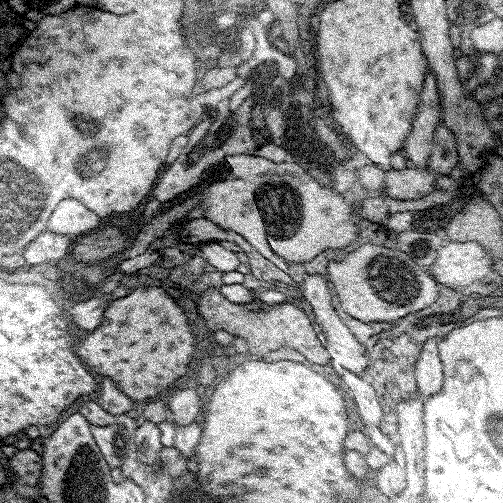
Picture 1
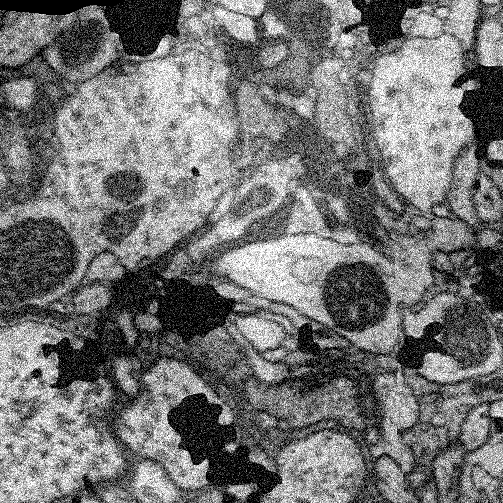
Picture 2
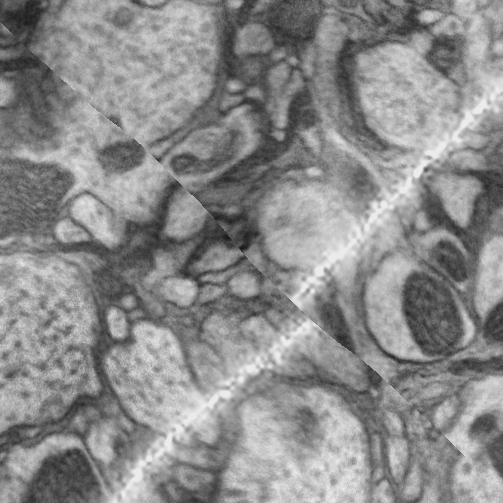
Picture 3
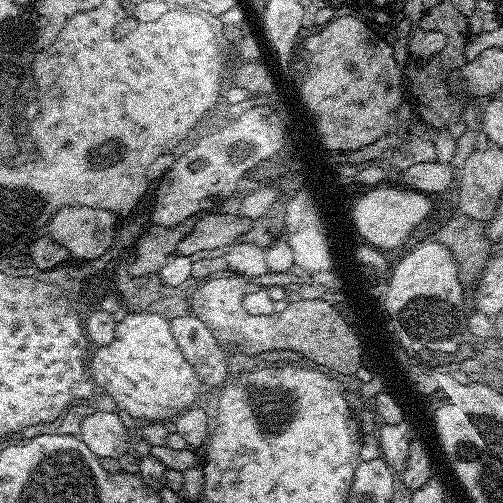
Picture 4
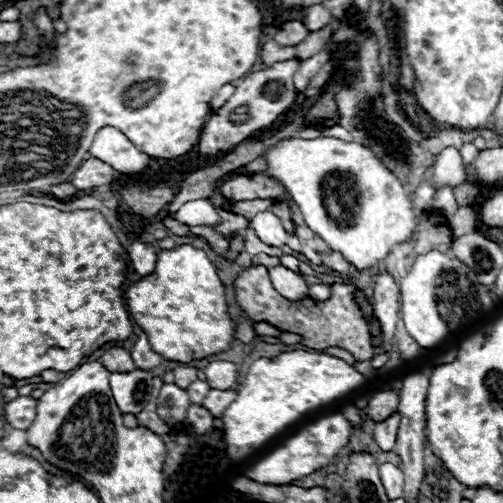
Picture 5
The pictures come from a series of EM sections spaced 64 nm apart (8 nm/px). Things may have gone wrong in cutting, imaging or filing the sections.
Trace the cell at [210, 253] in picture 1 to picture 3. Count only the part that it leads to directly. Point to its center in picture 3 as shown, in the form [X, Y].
[247, 285]

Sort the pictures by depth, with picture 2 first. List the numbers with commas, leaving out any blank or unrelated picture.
2, 1, 5, 3, 4

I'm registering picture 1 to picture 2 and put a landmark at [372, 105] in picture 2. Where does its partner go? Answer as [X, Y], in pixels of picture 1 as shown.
[319, 50]

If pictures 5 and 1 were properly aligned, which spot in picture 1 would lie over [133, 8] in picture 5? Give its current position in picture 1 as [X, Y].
[82, 66]

